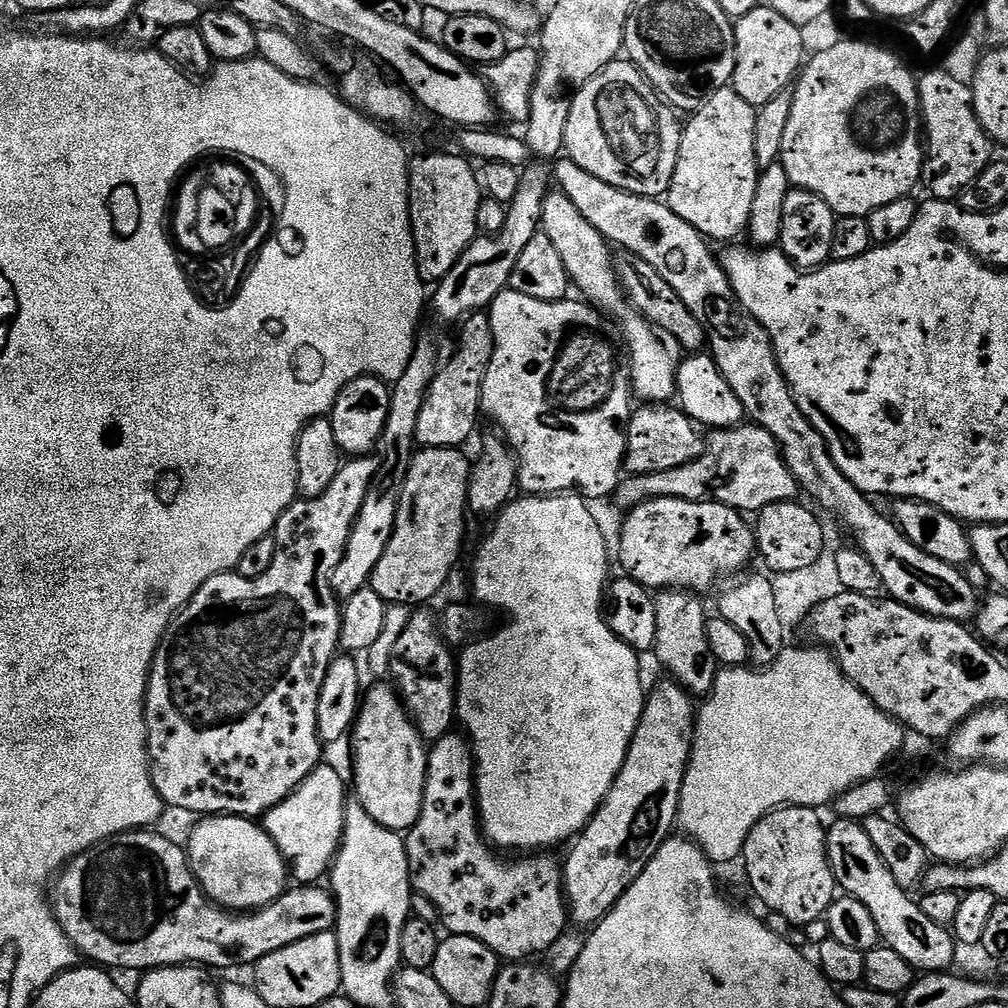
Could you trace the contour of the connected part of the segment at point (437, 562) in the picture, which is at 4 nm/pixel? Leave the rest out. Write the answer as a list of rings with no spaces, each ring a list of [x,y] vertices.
[[[421,447],[412,458],[412,465],[406,474],[406,482],[402,486],[400,505],[398,506],[398,518],[394,522],[394,534],[390,538],[390,546],[386,546],[386,554],[382,554],[378,566],[374,566],[374,574],[370,581],[370,587],[384,599],[385,604],[424,606],[427,600],[432,600],[444,588],[444,583],[452,576],[452,567],[460,556],[460,547],[464,544],[464,516],[468,512],[468,476],[472,472],[469,457],[463,456],[460,448],[425,448]]]

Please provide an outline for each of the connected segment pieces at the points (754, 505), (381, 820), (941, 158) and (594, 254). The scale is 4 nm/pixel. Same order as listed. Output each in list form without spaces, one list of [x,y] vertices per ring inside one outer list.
[[[744,422],[735,428],[709,431],[702,452],[690,462],[674,466],[674,470],[645,476],[629,475],[621,479],[614,501],[623,510],[631,510],[654,498],[711,500],[714,504],[730,506],[741,514],[755,514],[774,502],[796,500],[797,496],[798,485],[780,455],[776,439],[760,425]]]
[[[384,682],[376,686],[363,693],[356,726],[350,733],[352,776],[356,779],[354,796],[366,806],[366,814],[374,822],[404,834],[416,825],[422,810],[428,748],[395,687]]]
[[[938,66],[918,80],[920,90],[920,111],[922,128],[926,133],[926,159],[922,173],[923,187],[928,187],[927,195],[934,200],[955,201],[960,191],[988,164],[993,163],[994,145],[992,139],[984,133],[972,109],[972,90],[952,78],[943,67]]]
[[[559,190],[550,191],[542,202],[540,228],[542,233],[554,242],[554,247],[558,250],[562,264],[568,272],[568,279],[575,290],[577,288],[581,292],[579,295],[605,317],[613,321],[620,320],[618,332],[630,357],[633,393],[639,399],[641,396],[641,401],[644,402],[671,401],[676,396],[677,365],[674,360],[672,364],[672,356],[668,353],[667,346],[660,341],[661,333],[653,328],[649,320],[645,320],[639,312],[630,307],[624,289],[620,287],[620,280],[616,276],[614,252],[611,252],[613,249],[609,241],[605,240],[598,230],[594,230],[594,226],[590,226],[586,218],[582,218],[582,213],[574,207],[574,202],[570,202],[570,198],[566,198],[566,194]]]

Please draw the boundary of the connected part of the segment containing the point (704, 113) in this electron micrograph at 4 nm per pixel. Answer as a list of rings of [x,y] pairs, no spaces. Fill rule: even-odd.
[[[729,86],[719,88],[705,100],[701,108],[691,113],[689,124],[683,125],[680,134],[678,162],[674,170],[672,184],[666,193],[666,202],[682,222],[690,222],[709,241],[732,240],[735,236],[744,236],[750,222],[750,209],[753,207],[755,188],[758,186],[762,171],[756,163],[754,154],[754,122],[757,109],[746,102]]]

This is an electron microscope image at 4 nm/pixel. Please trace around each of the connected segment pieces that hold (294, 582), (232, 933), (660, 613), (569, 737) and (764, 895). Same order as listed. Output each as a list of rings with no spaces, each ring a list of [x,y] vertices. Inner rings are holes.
[[[369,454],[366,456],[357,456],[348,458],[341,463],[338,474],[334,478],[334,482],[330,482],[328,489],[322,494],[318,494],[318,498],[310,498],[309,500],[300,498],[296,503],[291,504],[289,508],[282,514],[282,518],[278,518],[274,529],[276,537],[276,553],[274,554],[274,562],[270,565],[270,570],[266,570],[266,574],[262,574],[262,578],[242,578],[239,572],[233,570],[223,572],[214,578],[210,578],[210,582],[206,582],[194,594],[194,598],[190,598],[190,602],[185,604],[175,616],[172,617],[172,623],[168,625],[168,629],[164,631],[164,636],[160,639],[160,645],[156,651],[156,656],[152,660],[152,671],[148,673],[148,694],[144,697],[144,721],[146,722],[146,730],[148,731],[148,768],[152,771],[152,784],[158,790],[160,797],[164,799],[165,805],[169,809],[181,808],[184,812],[201,812],[201,817],[207,818],[210,816],[243,816],[245,818],[260,818],[265,812],[271,810],[274,806],[278,806],[278,802],[282,802],[297,788],[302,781],[314,771],[320,763],[322,763],[322,745],[320,735],[318,734],[318,694],[322,694],[322,678],[326,678],[326,670],[330,666],[330,662],[338,655],[340,648],[340,618],[342,604],[338,599],[336,591],[332,589],[332,575],[338,566],[338,562],[342,562],[342,558],[346,554],[346,542],[350,542],[350,530],[354,526],[354,522],[358,518],[358,510],[362,510],[362,502],[366,502],[366,490],[370,490],[370,482],[374,482],[374,474],[378,474],[379,459],[375,455]]]
[[[137,830],[135,832],[123,832],[121,836],[112,836],[103,840],[95,848],[88,848],[80,856],[64,865],[62,871],[55,877],[54,887],[50,892],[52,911],[56,914],[57,922],[62,930],[70,938],[72,945],[76,947],[81,957],[89,956],[91,963],[103,966],[105,969],[112,968],[140,968],[139,970],[151,970],[153,968],[173,968],[175,964],[194,964],[203,966],[209,970],[216,968],[240,968],[243,964],[256,965],[259,960],[266,958],[266,954],[274,954],[274,950],[282,950],[294,942],[302,942],[302,938],[310,938],[314,934],[331,932],[336,927],[336,898],[327,887],[324,886],[292,886],[285,891],[283,896],[277,898],[273,904],[267,904],[265,908],[255,909],[251,914],[237,914],[232,910],[225,910],[219,904],[215,904],[202,890],[198,878],[192,873],[192,864],[188,860],[188,853],[183,847],[180,848],[172,840],[159,836],[156,830]]]
[[[666,588],[654,596],[657,638],[654,655],[664,663],[664,668],[678,684],[693,697],[704,698],[711,692],[718,665],[708,641],[709,613],[704,613],[704,604],[697,593],[683,588]]]
[[[524,494],[524,495],[521,495],[521,496],[520,496],[520,497],[519,497],[519,498],[516,498],[516,499],[513,499],[513,500],[512,500],[512,501],[511,501],[511,503],[509,503],[509,505],[508,505],[508,507],[507,507],[507,508],[504,508],[504,509],[503,509],[503,510],[502,510],[502,511],[501,511],[501,512],[498,512],[498,513],[496,513],[496,515],[495,515],[495,517],[494,517],[494,519],[493,519],[493,520],[492,520],[492,521],[491,521],[491,524],[492,524],[492,523],[493,523],[493,524],[492,524],[492,529],[490,529],[490,530],[489,530],[489,532],[488,532],[488,537],[486,537],[486,538],[485,538],[485,540],[484,540],[484,541],[482,541],[482,542],[481,542],[481,544],[480,544],[480,549],[478,549],[478,550],[477,550],[477,552],[476,552],[476,557],[474,557],[474,558],[473,558],[473,560],[472,560],[472,592],[473,592],[473,594],[474,594],[474,595],[476,595],[476,596],[477,596],[477,598],[478,598],[478,599],[480,599],[480,600],[481,600],[481,602],[482,602],[482,603],[484,603],[484,604],[489,604],[489,606],[490,606],[490,607],[492,607],[492,608],[497,608],[497,610],[498,610],[498,611],[500,611],[500,612],[505,612],[505,614],[506,614],[506,615],[508,615],[508,616],[509,616],[509,620],[508,620],[508,621],[506,621],[506,622],[505,622],[505,624],[504,624],[504,628],[500,628],[500,629],[498,629],[498,630],[497,630],[497,632],[496,632],[496,633],[494,633],[494,634],[493,634],[493,636],[492,636],[492,637],[490,637],[490,638],[489,638],[489,640],[478,640],[478,639],[482,639],[482,638],[476,638],[476,639],[473,639],[473,640],[472,640],[472,641],[471,641],[471,643],[469,643],[469,644],[468,644],[468,645],[467,645],[467,647],[465,647],[465,648],[464,648],[464,649],[463,649],[463,651],[461,651],[461,652],[460,652],[460,653],[459,653],[459,656],[458,656],[458,667],[457,667],[457,669],[456,669],[456,719],[457,719],[457,721],[458,721],[458,724],[459,724],[459,727],[461,727],[461,726],[462,726],[462,727],[464,727],[464,729],[462,729],[462,732],[463,732],[463,735],[464,735],[464,736],[465,736],[465,737],[466,737],[466,739],[467,739],[467,741],[468,741],[468,743],[469,743],[469,744],[471,744],[471,745],[472,745],[472,755],[473,755],[473,757],[474,757],[474,783],[475,783],[475,786],[476,786],[476,806],[477,806],[477,809],[478,809],[478,819],[479,819],[479,822],[480,822],[480,826],[481,826],[481,829],[482,829],[482,835],[483,835],[483,837],[484,837],[484,839],[485,839],[485,840],[487,840],[487,841],[488,841],[488,843],[489,843],[489,845],[492,845],[492,846],[495,846],[495,847],[496,847],[496,848],[497,848],[497,849],[500,849],[500,848],[513,848],[513,850],[514,850],[514,851],[516,851],[516,852],[513,852],[513,853],[516,853],[516,854],[532,854],[532,853],[535,853],[535,852],[536,852],[536,851],[537,851],[537,850],[552,850],[552,847],[554,847],[554,846],[555,846],[555,844],[560,844],[560,843],[562,843],[562,842],[563,842],[563,840],[565,840],[565,842],[568,842],[568,841],[571,841],[571,840],[572,840],[572,839],[573,839],[573,838],[575,838],[575,837],[577,837],[577,836],[579,836],[579,835],[580,835],[580,832],[581,832],[581,830],[582,830],[582,829],[583,829],[583,828],[584,828],[584,827],[586,827],[586,826],[587,826],[587,825],[588,825],[588,824],[589,824],[589,823],[590,823],[590,822],[591,822],[591,821],[592,821],[592,815],[593,815],[593,814],[595,814],[595,813],[596,813],[596,812],[597,812],[597,811],[598,811],[598,810],[599,810],[599,809],[600,809],[600,804],[601,804],[601,802],[602,802],[602,801],[604,801],[604,799],[605,799],[605,798],[606,798],[606,794],[607,794],[607,793],[608,793],[608,788],[609,788],[609,787],[610,787],[610,786],[612,786],[612,785],[613,785],[613,784],[614,784],[614,778],[615,778],[615,777],[616,777],[616,775],[617,775],[617,774],[618,774],[618,770],[620,770],[620,769],[621,769],[621,768],[622,768],[622,762],[624,762],[624,761],[625,761],[625,760],[626,760],[626,754],[627,754],[627,753],[628,753],[628,751],[629,751],[629,750],[630,750],[630,742],[631,742],[631,741],[632,741],[632,739],[633,739],[633,738],[634,738],[634,730],[635,730],[635,729],[636,729],[636,727],[637,727],[637,726],[638,726],[638,722],[639,722],[639,721],[640,721],[640,719],[641,719],[641,718],[642,718],[642,710],[643,710],[643,709],[644,709],[644,698],[645,698],[645,695],[646,695],[646,683],[645,683],[645,684],[644,684],[644,680],[643,680],[643,678],[642,678],[642,677],[640,677],[640,660],[641,660],[641,657],[640,657],[640,656],[639,656],[639,655],[638,655],[638,653],[637,653],[637,651],[636,651],[636,650],[635,650],[635,649],[633,649],[633,648],[631,648],[631,647],[630,647],[630,645],[628,645],[628,644],[627,644],[627,643],[626,643],[626,642],[624,642],[624,641],[623,641],[623,638],[622,638],[622,637],[619,637],[619,636],[618,636],[618,634],[616,634],[616,633],[615,633],[615,632],[614,632],[614,630],[613,630],[613,629],[612,629],[612,628],[611,628],[611,626],[610,626],[610,624],[609,624],[609,621],[608,621],[608,620],[607,620],[607,619],[606,619],[606,612],[605,612],[605,608],[606,608],[606,589],[607,589],[607,588],[608,588],[608,587],[609,587],[609,584],[610,584],[610,577],[609,577],[609,578],[608,578],[608,544],[607,544],[607,542],[606,542],[606,541],[604,541],[604,532],[603,532],[603,530],[602,530],[602,529],[600,529],[600,524],[599,524],[599,522],[598,522],[598,521],[596,521],[596,516],[595,516],[595,514],[594,514],[594,513],[592,513],[592,512],[591,512],[591,510],[590,510],[590,509],[588,509],[588,508],[587,508],[587,506],[588,506],[588,507],[589,507],[589,505],[588,505],[588,504],[587,504],[587,503],[586,503],[586,500],[585,500],[585,497],[583,497],[583,496],[581,496],[581,495],[579,495],[579,494],[557,494],[557,495],[554,495],[554,496],[529,496],[529,495],[527,495],[527,494]]]
[[[785,806],[763,816],[750,830],[744,843],[742,865],[748,875],[748,884],[756,891],[756,896],[772,912],[777,912],[784,920],[798,926],[808,925],[821,919],[827,913],[838,892],[836,879],[832,877],[832,867],[828,864],[828,842],[826,824],[820,821],[821,813],[814,808]]]

